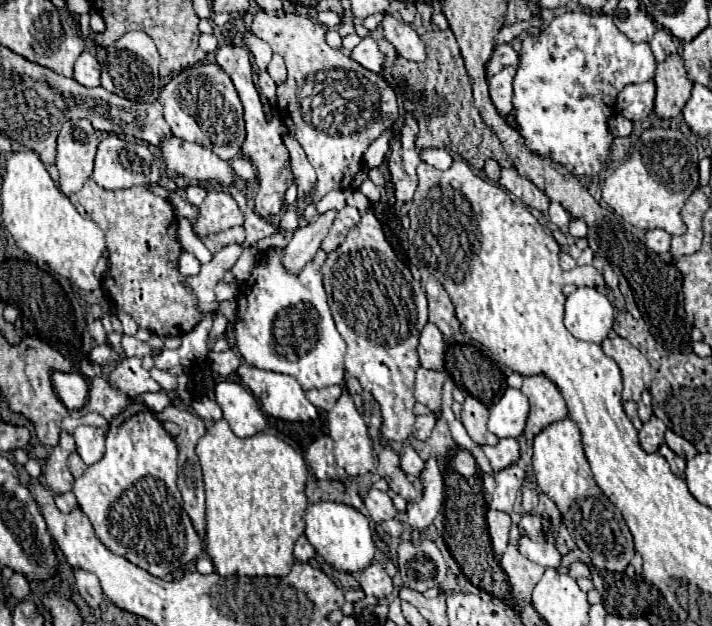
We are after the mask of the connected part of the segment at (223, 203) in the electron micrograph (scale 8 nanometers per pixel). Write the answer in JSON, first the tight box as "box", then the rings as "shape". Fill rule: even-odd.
{"box":[192,190,244,238],"shape":[[[210,190],[206,204],[202,204],[196,222],[192,224],[194,232],[202,238],[214,232],[228,230],[232,226],[242,226],[244,216],[238,204],[220,190]]]}

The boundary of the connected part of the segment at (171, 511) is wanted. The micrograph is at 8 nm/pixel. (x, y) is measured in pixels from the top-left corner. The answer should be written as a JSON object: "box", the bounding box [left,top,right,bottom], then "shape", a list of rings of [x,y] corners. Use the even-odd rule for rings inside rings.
{"box":[72,400,202,578],"shape":[[[132,400],[128,408],[110,422],[110,430],[106,436],[106,454],[102,456],[102,460],[88,466],[86,472],[76,478],[72,488],[78,506],[90,518],[100,542],[158,578],[164,578],[190,560],[196,560],[202,552],[202,540],[196,534],[188,514],[184,512],[182,496],[176,488],[176,458],[178,450],[170,434],[144,404]]]}

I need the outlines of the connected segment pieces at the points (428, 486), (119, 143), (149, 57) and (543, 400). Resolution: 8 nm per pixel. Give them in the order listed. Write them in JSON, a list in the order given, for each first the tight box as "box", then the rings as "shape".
[{"box":[406,458,444,532],"shape":[[[432,458],[426,462],[426,468],[422,470],[420,480],[424,486],[422,498],[420,498],[420,502],[410,504],[406,510],[408,524],[418,532],[426,530],[434,522],[434,518],[438,516],[438,512],[442,508],[444,484],[442,484],[442,474],[438,470],[438,460]]]},{"box":[92,134,162,190],"shape":[[[110,134],[104,140],[100,140],[98,152],[96,152],[94,174],[92,174],[98,186],[108,188],[108,190],[118,190],[118,188],[132,188],[144,182],[160,184],[160,176],[162,176],[160,168],[156,166],[154,156],[146,142],[124,142],[116,134]]]},{"box":[96,30,160,102],"shape":[[[132,30],[120,36],[110,46],[98,46],[96,60],[102,70],[102,86],[122,98],[134,100],[134,102],[154,102],[160,94],[160,78],[158,78],[158,64],[160,56],[152,42],[152,38],[146,32]]]},{"box":[522,376,568,442],"shape":[[[544,376],[524,378],[522,392],[530,400],[530,416],[526,422],[524,438],[532,442],[534,436],[540,434],[548,424],[562,420],[568,412],[560,390]]]}]

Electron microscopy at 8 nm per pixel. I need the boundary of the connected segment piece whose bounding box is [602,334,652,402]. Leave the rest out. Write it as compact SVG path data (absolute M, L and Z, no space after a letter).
M610 334L602 342L602 350L606 356L614 358L622 370L622 378L624 378L622 400L638 402L640 394L648 390L652 384L652 370L650 370L648 360L640 354L636 346L632 346L626 338L618 334Z

